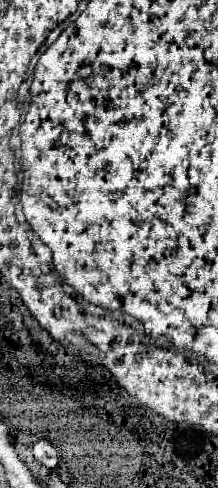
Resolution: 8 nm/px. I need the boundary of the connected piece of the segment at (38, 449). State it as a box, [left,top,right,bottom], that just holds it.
[32,439,59,469]

